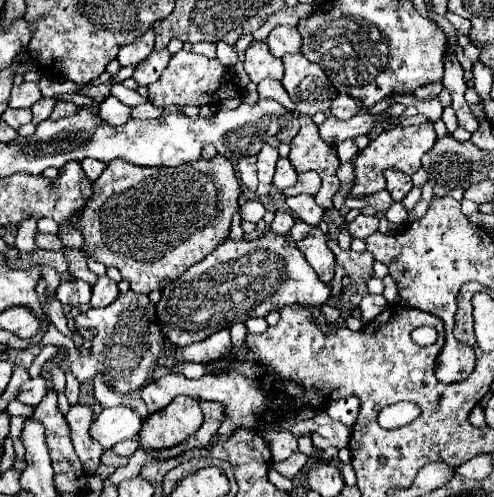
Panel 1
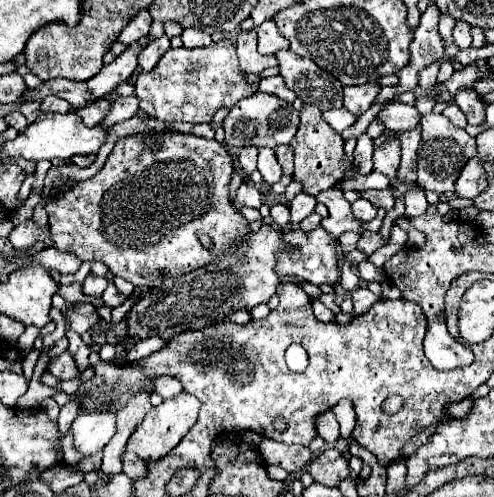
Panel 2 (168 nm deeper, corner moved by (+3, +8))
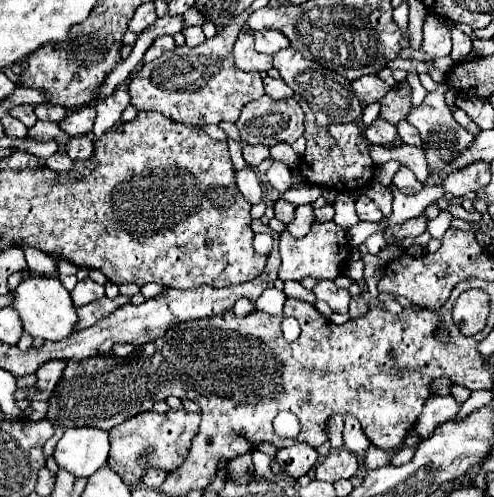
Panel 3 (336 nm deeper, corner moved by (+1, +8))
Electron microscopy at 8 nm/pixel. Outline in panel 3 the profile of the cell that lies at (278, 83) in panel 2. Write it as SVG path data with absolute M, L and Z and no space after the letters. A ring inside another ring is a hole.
M263 78L263 86L265 86L265 94L271 98L287 98L293 96L291 88L283 82L283 80L275 80L275 78Z

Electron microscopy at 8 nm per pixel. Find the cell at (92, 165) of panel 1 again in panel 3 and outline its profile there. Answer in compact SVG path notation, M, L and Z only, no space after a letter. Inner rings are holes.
M87 136L71 138L65 146L71 160L87 160L93 154L93 142Z

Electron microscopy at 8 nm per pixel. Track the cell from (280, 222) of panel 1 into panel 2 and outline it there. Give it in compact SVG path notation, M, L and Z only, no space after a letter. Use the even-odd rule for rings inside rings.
M273 204L271 206L271 218L279 228L289 226L289 208L285 204Z

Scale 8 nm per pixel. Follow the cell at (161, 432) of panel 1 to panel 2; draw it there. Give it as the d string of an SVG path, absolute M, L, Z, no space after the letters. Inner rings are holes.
M179 392L175 398L165 400L159 406L151 408L147 412L147 416L143 418L143 422L131 434L131 438L127 442L127 450L135 452L143 460L157 460L157 458L169 454L169 450L173 450L183 440L183 436L191 430L191 426L197 422L199 406L201 404L195 396L191 396L187 392Z

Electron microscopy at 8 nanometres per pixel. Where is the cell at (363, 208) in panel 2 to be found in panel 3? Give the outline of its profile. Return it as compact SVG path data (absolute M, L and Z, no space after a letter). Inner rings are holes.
M361 194L357 200L355 200L355 208L357 208L357 216L359 220L365 220L365 222L379 222L383 218L381 210L377 208L377 204L367 198L365 194Z

